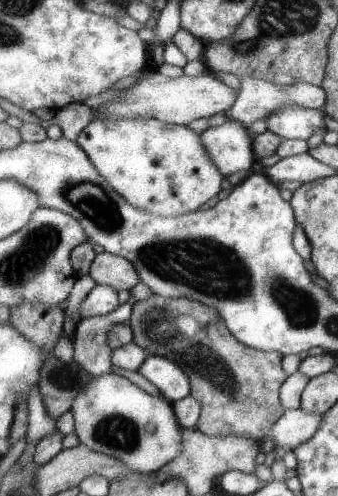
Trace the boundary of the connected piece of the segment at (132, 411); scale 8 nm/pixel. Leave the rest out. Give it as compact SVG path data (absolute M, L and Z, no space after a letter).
M112 371L106 375L92 377L90 383L81 389L78 397L74 399L71 411L75 418L75 435L81 444L86 445L88 449L92 449L96 453L102 453L102 455L108 455L108 457L122 461L130 472L156 473L163 466L166 466L166 463L173 462L182 451L182 427L178 423L173 405L162 396L148 395L126 377L116 375Z

